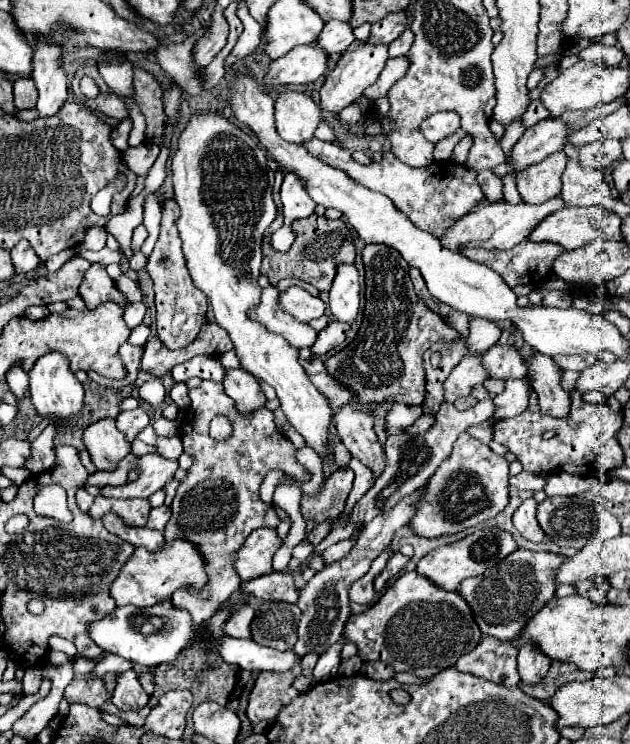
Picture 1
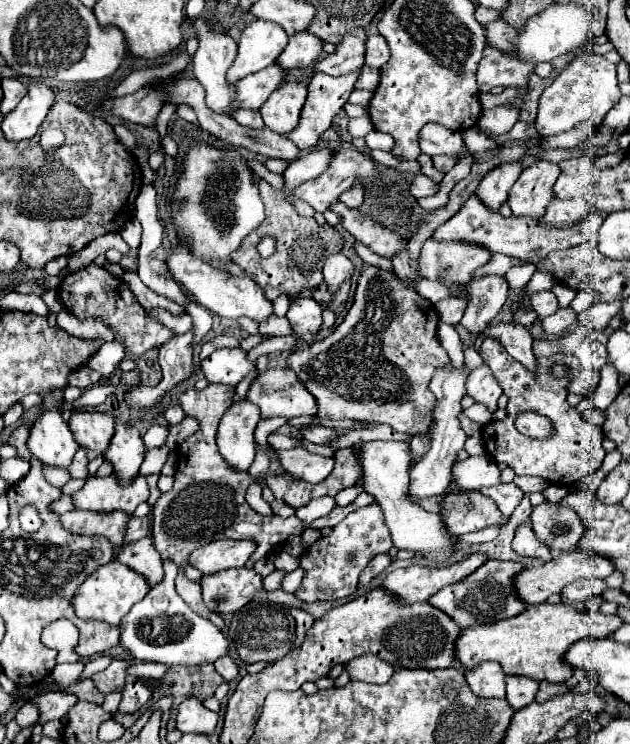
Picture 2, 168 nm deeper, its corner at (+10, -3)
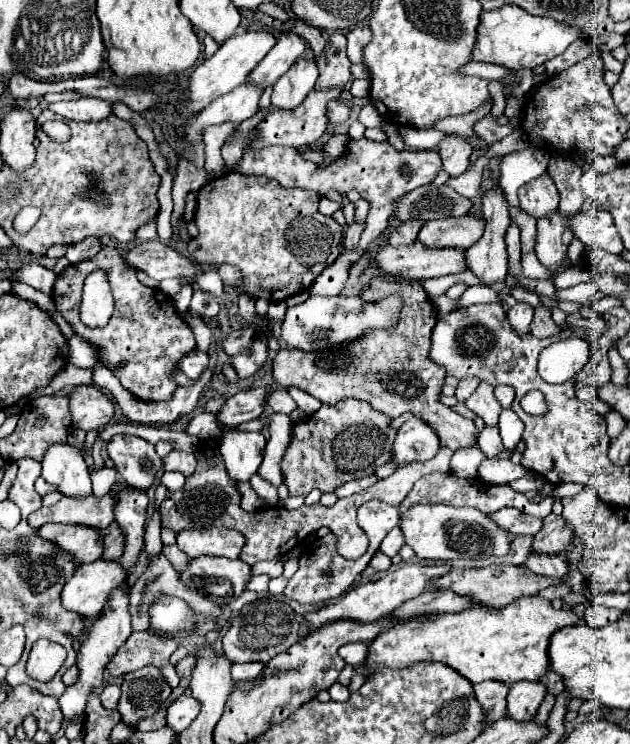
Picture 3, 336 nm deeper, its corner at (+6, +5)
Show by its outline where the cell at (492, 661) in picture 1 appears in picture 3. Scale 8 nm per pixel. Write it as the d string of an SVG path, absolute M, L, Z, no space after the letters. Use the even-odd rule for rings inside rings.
M485 680L481 684L475 684L475 696L483 704L489 722L495 722L497 718L503 718L507 714L507 702L505 702L507 690L509 686L495 680Z

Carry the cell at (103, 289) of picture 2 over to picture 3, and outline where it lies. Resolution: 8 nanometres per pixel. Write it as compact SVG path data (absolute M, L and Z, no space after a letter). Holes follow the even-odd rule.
M105 246L93 260L79 262L67 266L55 280L53 300L57 310L65 316L67 322L71 322L73 330L87 338L91 344L95 344L103 356L105 366L115 366L119 362L127 362L123 372L117 372L117 378L125 388L143 400L165 400L171 398L177 384L171 380L171 372L177 366L177 360L195 348L195 336L191 328L179 318L179 312L173 306L173 298L167 298L161 290L151 290L143 286L133 268L125 266L125 260L121 258L117 248ZM105 268L109 274L113 298L115 298L115 312L109 318L107 326L103 328L89 328L79 318L79 306L81 306L81 292L83 292L83 280L89 272Z

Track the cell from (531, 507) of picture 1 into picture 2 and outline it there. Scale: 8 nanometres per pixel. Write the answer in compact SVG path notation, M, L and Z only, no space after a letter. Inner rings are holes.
M519 526L517 528L515 538L513 538L513 550L519 556L525 556L525 558L537 558L537 560L543 560L543 562L553 560L549 548L533 536L533 530L529 526Z

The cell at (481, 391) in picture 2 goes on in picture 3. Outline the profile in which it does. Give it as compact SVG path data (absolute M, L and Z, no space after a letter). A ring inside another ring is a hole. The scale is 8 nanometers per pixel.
M481 382L479 388L465 400L467 408L471 408L477 416L485 420L487 426L497 426L497 418L501 412L501 404L493 394L493 386L487 382Z

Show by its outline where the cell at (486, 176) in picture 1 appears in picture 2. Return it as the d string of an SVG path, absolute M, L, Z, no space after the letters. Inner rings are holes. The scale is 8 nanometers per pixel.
M471 194L471 198L465 202L465 206L453 218L449 218L445 224L441 224L433 232L433 240L439 240L439 242L469 242L469 244L475 244L475 246L485 246L493 254L501 252L501 254L513 256L521 262L537 264L553 250L567 250L567 248L579 246L583 242L589 242L591 238L597 236L601 222L603 222L603 218L599 214L589 214L583 222L579 222L571 228L565 228L565 230L543 228L543 226L539 226L539 220L533 220L533 218L519 218L519 216L503 218L501 214L491 212L487 206L481 204L481 200L475 194Z

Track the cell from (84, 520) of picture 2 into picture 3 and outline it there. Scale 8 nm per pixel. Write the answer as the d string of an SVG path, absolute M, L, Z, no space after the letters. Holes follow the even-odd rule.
M49 522L39 528L39 536L53 540L61 550L75 556L77 562L89 564L101 558L103 552L103 534L101 528L83 526L83 524L55 524Z

